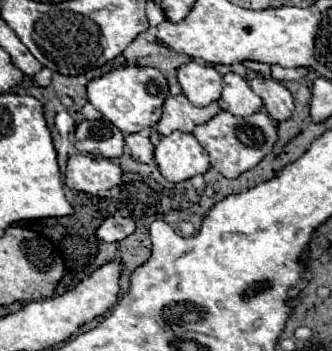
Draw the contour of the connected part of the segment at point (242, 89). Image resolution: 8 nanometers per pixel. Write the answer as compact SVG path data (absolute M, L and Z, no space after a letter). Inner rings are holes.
M227 73L223 77L223 95L221 95L221 107L233 115L249 117L257 113L263 107L261 97L257 97L247 81L237 73Z

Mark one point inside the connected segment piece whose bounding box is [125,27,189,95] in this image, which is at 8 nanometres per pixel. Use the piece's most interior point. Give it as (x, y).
(144, 50)

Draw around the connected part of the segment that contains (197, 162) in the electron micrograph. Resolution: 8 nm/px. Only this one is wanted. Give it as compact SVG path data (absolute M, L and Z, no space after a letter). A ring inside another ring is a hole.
M175 131L161 137L155 147L155 161L161 175L171 183L181 183L209 169L209 155L191 133Z

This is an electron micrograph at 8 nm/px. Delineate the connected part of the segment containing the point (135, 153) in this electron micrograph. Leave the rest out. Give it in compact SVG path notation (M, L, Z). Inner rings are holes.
M131 133L131 135L125 135L125 145L135 161L139 161L139 163L153 161L153 143L149 141L149 137L145 137L141 133Z

